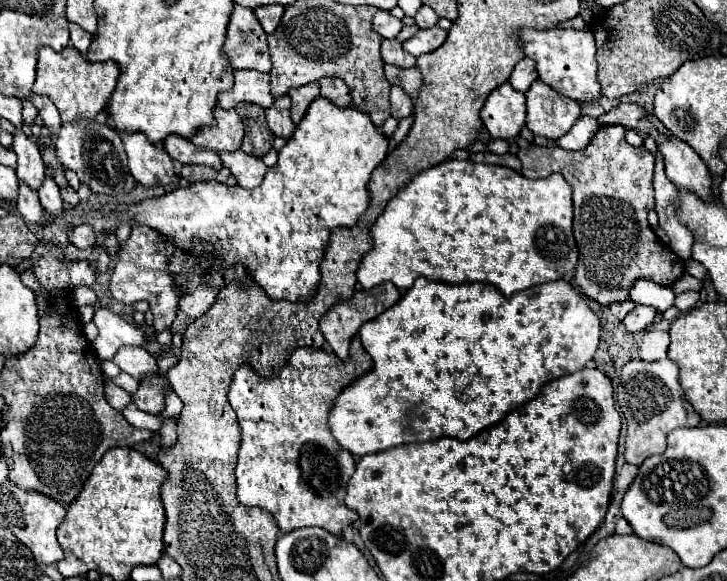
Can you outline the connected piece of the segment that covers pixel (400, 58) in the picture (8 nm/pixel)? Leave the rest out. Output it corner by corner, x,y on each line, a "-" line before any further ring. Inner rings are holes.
383,40
381,58
385,64
393,64
399,68
413,68
417,62
415,56
405,54
405,50
401,48
401,42
397,42
397,40

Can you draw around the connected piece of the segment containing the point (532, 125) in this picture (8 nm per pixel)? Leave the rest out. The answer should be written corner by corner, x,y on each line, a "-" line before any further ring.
535,80
527,90
527,128
543,138
557,140
579,120
579,102
559,96
549,84

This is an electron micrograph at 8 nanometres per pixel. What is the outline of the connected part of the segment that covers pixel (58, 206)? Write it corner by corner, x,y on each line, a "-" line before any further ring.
45,176
41,188
39,188
39,198
41,198
41,204
43,208
53,214
55,218
63,214
63,200
61,200
61,194
59,194
59,188
55,184
55,180
51,176

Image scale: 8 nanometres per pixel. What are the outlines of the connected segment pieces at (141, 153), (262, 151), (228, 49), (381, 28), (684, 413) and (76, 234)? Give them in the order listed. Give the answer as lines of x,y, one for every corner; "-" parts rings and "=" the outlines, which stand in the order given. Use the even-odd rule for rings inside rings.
121,134
125,152
129,156
129,170
143,186
173,184
177,174
173,160
161,146
153,146
145,134
=
237,104
235,110
245,124
245,138
241,150
251,156
263,158
273,148
275,140
275,136
271,136
271,130
267,128
265,110
257,104
=
239,4
233,6
223,54
235,70
259,70
265,74
271,70
267,34
251,8
243,8
=
379,10
379,12
375,14
375,18
373,18
373,30
375,30
377,34
381,34
383,38
395,38
395,36
401,32
401,28
403,28
401,20
393,18
389,12
=
629,360
621,370
615,400
627,420
625,460
635,466
643,464
643,460
653,454
663,454
667,446
667,434
671,430
681,426
697,426
701,422
679,384
679,366
671,360
=
79,224
79,226
73,228
73,232
71,232
71,236
69,236
69,242
75,244
77,248
85,250
85,248
95,246
97,234
95,234
93,226
89,226
89,224

